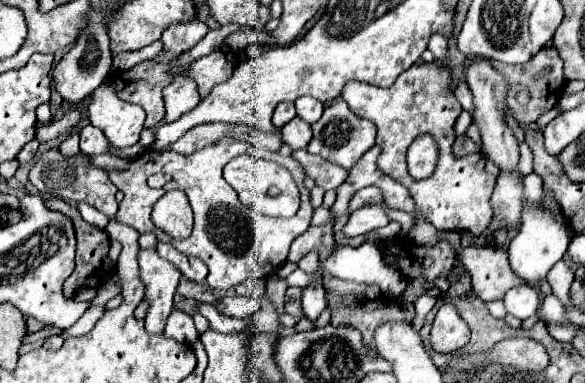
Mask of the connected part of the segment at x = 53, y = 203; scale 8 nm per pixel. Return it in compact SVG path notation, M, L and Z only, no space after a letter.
M46 197L44 199L44 205L50 209L50 211L60 211L64 213L72 223L74 223L74 231L76 231L76 269L74 273L66 279L66 287L64 287L64 297L66 299L72 299L76 295L76 291L82 287L90 287L90 289L98 289L106 279L110 279L110 275L114 275L114 263L110 261L108 257L108 251L110 251L110 239L106 235L106 231L86 223L78 209L58 197Z

